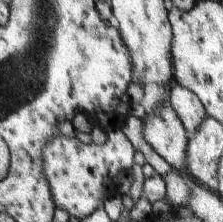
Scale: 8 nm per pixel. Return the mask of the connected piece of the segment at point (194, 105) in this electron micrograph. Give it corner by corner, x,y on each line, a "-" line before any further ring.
178,84
172,87
169,96
170,107
178,115
178,121
182,123
189,140
196,133
196,129
200,129
200,123
207,116
204,105
196,95
188,91
186,87
182,88

